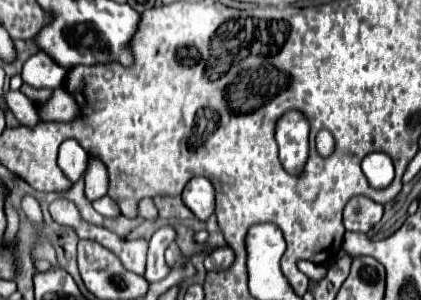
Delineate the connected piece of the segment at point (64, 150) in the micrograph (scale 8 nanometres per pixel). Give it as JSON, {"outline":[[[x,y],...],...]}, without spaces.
{"outline":[[[66,139],[60,145],[58,153],[58,167],[64,171],[64,175],[70,181],[78,181],[84,177],[88,165],[88,153],[82,149],[82,145],[76,139]]]}

